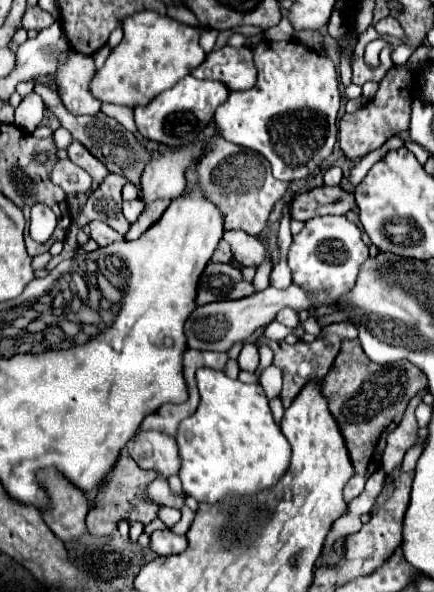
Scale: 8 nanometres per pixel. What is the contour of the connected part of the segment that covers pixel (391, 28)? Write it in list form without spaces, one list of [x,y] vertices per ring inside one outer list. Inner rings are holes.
[[[387,16],[387,18],[383,18],[385,22],[377,22],[375,24],[375,30],[379,32],[379,34],[397,34],[397,20],[393,18],[393,16]]]

